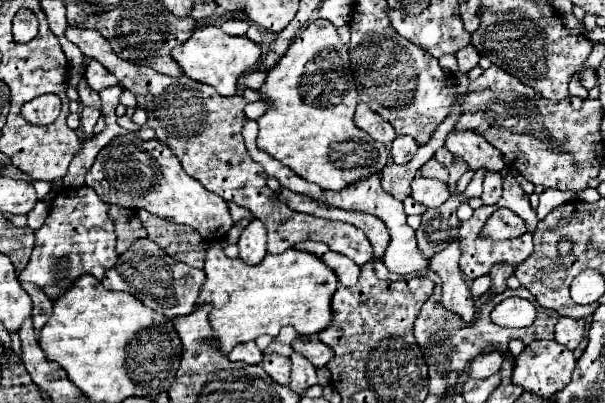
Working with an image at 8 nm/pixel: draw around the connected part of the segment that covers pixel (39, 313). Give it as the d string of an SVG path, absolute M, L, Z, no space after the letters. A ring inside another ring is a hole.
M24 284L24 290L30 294L32 304L34 304L34 312L32 312L32 320L34 320L34 332L40 334L42 326L46 324L46 320L52 316L52 300L48 296L44 296L44 292L40 292L40 288L32 286L32 284Z

